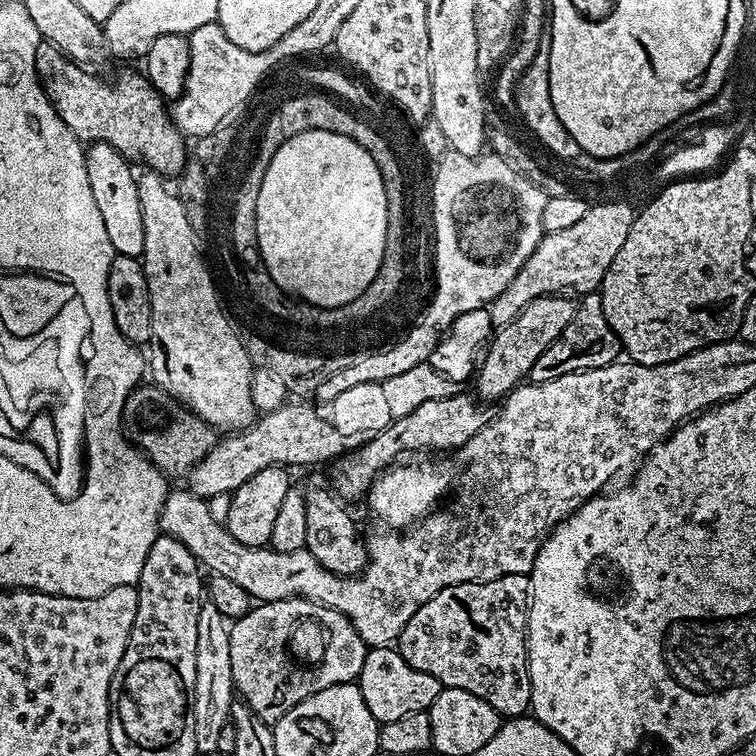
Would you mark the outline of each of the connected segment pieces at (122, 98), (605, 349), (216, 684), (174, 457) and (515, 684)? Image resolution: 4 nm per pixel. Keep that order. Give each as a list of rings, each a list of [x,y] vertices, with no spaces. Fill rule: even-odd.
[[[41,42],[36,51],[36,73],[40,79],[40,85],[44,87],[44,93],[54,106],[58,118],[70,126],[70,130],[82,142],[88,144],[109,144],[114,146],[124,155],[129,162],[141,160],[145,169],[158,172],[165,178],[176,178],[184,171],[186,154],[184,154],[185,137],[177,132],[166,107],[165,97],[157,92],[156,87],[148,81],[147,75],[139,71],[128,72],[120,76],[111,84],[100,76],[95,76],[95,71],[89,70],[85,65],[75,64],[74,61],[62,54],[53,44]]]
[[[599,291],[585,292],[576,300],[574,318],[570,318],[570,323],[546,350],[542,350],[542,355],[538,357],[538,362],[530,366],[527,379],[533,384],[550,382],[550,378],[562,378],[562,374],[574,374],[575,372],[585,372],[594,370],[602,366],[610,366],[621,359],[622,349],[618,334],[606,322],[606,310],[602,310],[602,298]]]
[[[209,602],[200,606],[198,614],[198,647],[194,650],[194,742],[197,753],[216,752],[218,734],[230,723],[234,697],[234,666],[230,662],[230,621]]]
[[[151,382],[137,386],[128,395],[124,403],[122,424],[127,439],[147,456],[155,468],[165,474],[191,472],[193,466],[202,462],[202,458],[206,458],[206,454],[218,441],[217,429],[211,428],[205,420],[198,418],[180,401]]]
[[[510,574],[502,578],[494,578],[493,580],[475,580],[474,582],[466,582],[458,586],[450,586],[446,590],[442,590],[438,594],[434,594],[434,598],[430,598],[430,602],[426,602],[422,606],[418,606],[418,614],[414,614],[414,618],[410,618],[410,622],[406,622],[406,626],[402,630],[398,641],[398,651],[402,654],[402,658],[406,658],[406,662],[410,662],[410,666],[414,666],[414,670],[422,670],[426,674],[430,674],[434,678],[438,678],[438,682],[445,688],[457,688],[458,690],[466,690],[470,694],[474,694],[478,698],[487,700],[489,706],[495,712],[499,712],[501,717],[515,718],[523,716],[531,709],[532,691],[530,690],[530,674],[528,673],[528,605],[530,603],[530,580],[528,576],[522,574]]]

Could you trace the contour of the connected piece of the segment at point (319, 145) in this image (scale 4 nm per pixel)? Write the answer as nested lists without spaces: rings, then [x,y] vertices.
[[[306,130],[282,142],[262,180],[258,214],[258,239],[264,244],[265,264],[272,264],[274,279],[280,280],[284,292],[301,296],[305,305],[334,308],[358,298],[370,286],[383,262],[390,221],[382,174],[378,174],[374,158],[358,142],[342,134]]]

